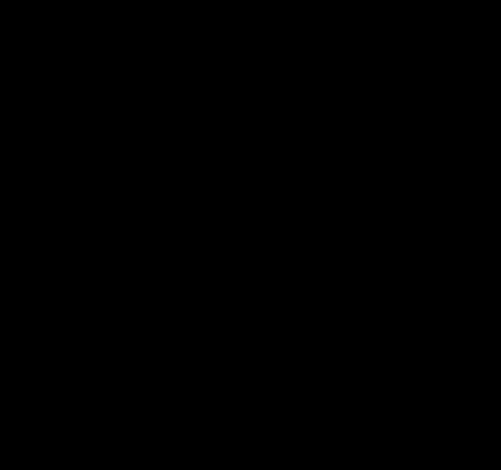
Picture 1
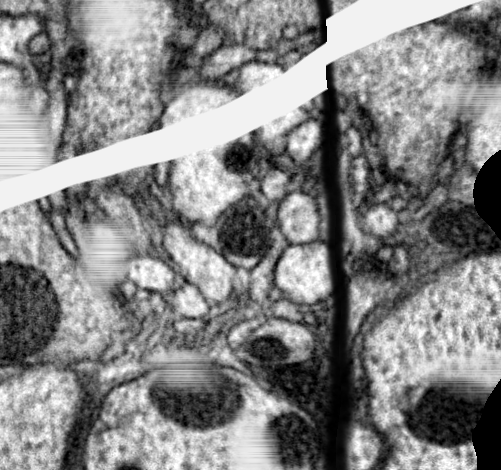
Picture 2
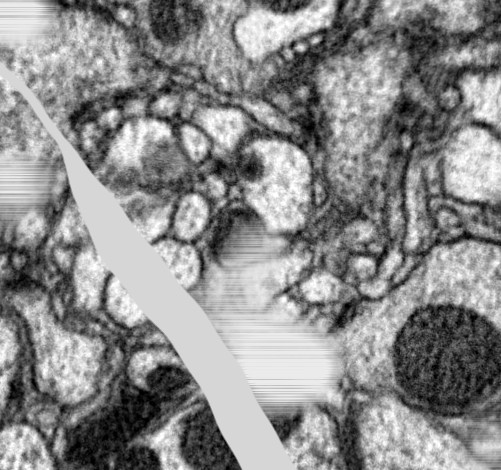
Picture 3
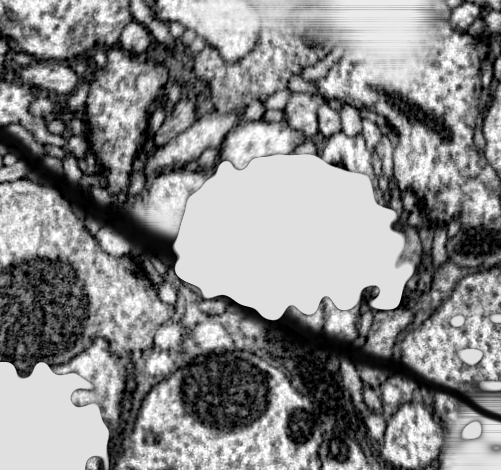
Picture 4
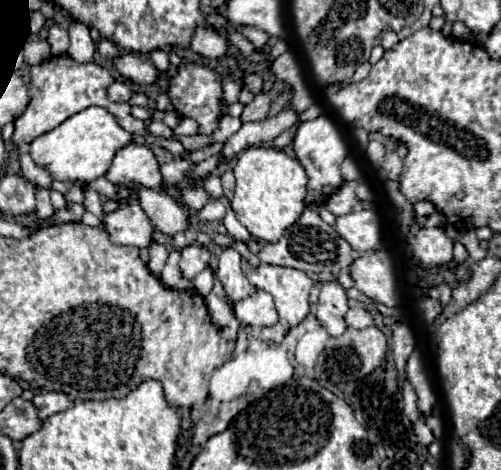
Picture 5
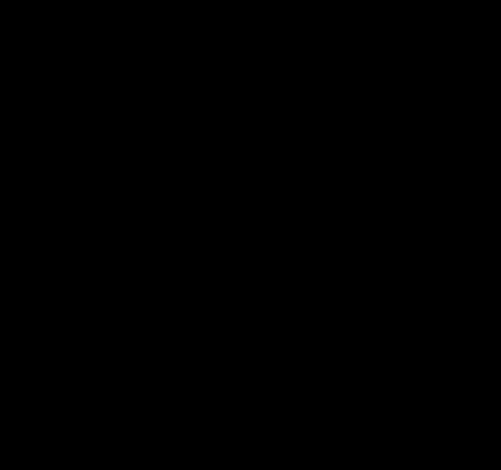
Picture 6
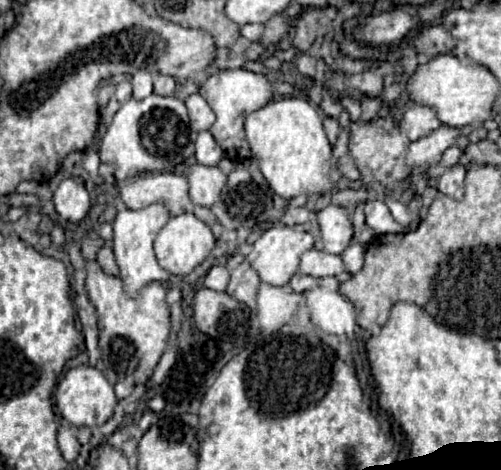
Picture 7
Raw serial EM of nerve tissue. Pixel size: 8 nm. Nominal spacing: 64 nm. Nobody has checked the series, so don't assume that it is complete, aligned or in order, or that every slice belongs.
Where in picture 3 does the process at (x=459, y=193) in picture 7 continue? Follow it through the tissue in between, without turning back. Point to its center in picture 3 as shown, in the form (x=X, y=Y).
(x=418, y=230)

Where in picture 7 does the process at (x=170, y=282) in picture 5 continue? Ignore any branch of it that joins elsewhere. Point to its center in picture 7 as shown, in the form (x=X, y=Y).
(x=404, y=214)

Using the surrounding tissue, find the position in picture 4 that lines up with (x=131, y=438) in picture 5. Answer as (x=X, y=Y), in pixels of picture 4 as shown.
(x=81, y=394)

